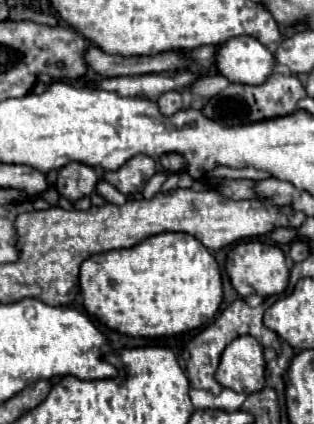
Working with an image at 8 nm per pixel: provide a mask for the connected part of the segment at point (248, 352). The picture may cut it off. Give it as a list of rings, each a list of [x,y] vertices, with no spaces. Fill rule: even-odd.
[[[243,335],[225,347],[215,377],[223,387],[251,395],[265,385],[265,365],[263,347],[255,337]]]

